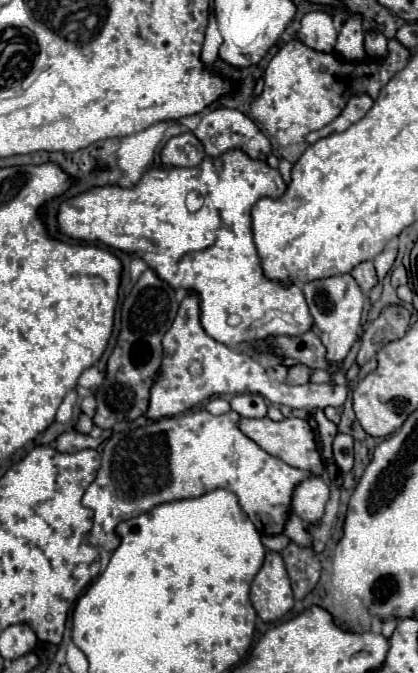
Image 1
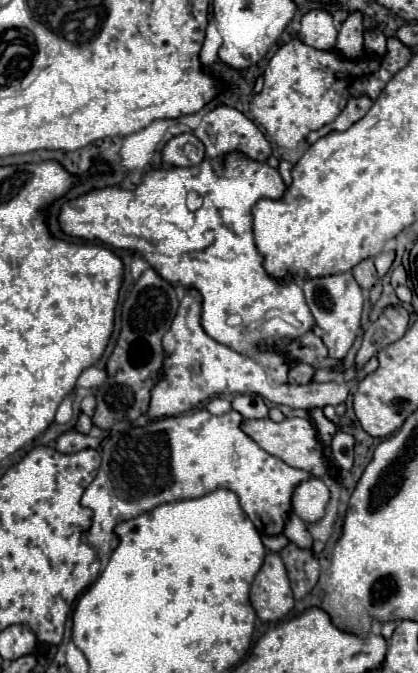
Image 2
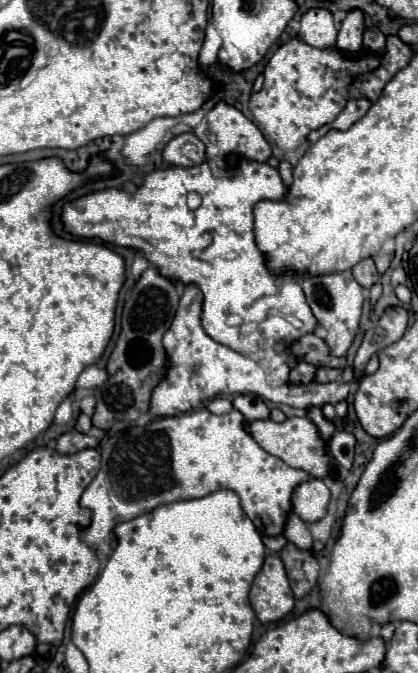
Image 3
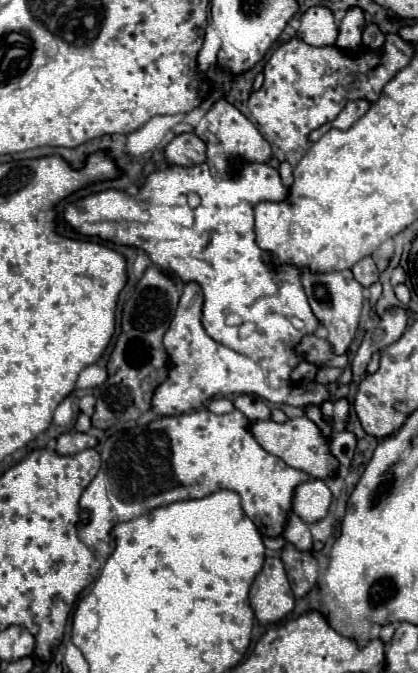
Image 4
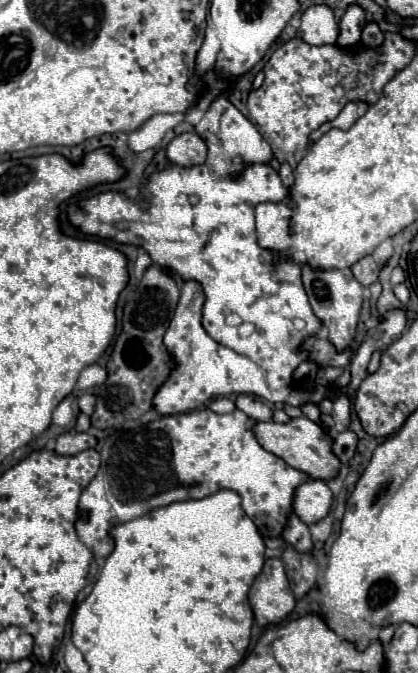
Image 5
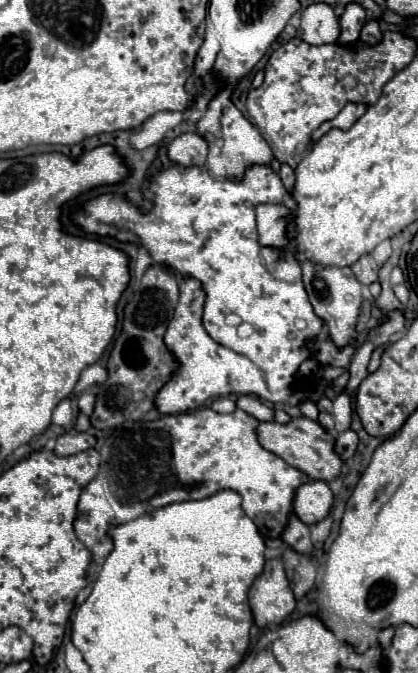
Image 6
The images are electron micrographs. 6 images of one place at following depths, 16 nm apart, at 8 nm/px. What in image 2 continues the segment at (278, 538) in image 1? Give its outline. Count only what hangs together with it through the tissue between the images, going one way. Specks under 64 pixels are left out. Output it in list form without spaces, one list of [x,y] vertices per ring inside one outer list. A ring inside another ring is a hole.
[[[264,536],[262,538],[262,542],[264,542],[264,546],[268,548],[268,550],[272,550],[272,552],[280,552],[286,544],[288,544],[288,538],[286,536]]]

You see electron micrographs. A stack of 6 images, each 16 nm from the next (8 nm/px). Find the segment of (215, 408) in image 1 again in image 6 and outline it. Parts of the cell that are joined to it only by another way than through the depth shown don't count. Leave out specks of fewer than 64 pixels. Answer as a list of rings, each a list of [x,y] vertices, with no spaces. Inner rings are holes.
[[[218,398],[218,400],[214,400],[210,404],[210,408],[216,410],[216,412],[234,412],[236,410],[236,402],[232,398]]]

